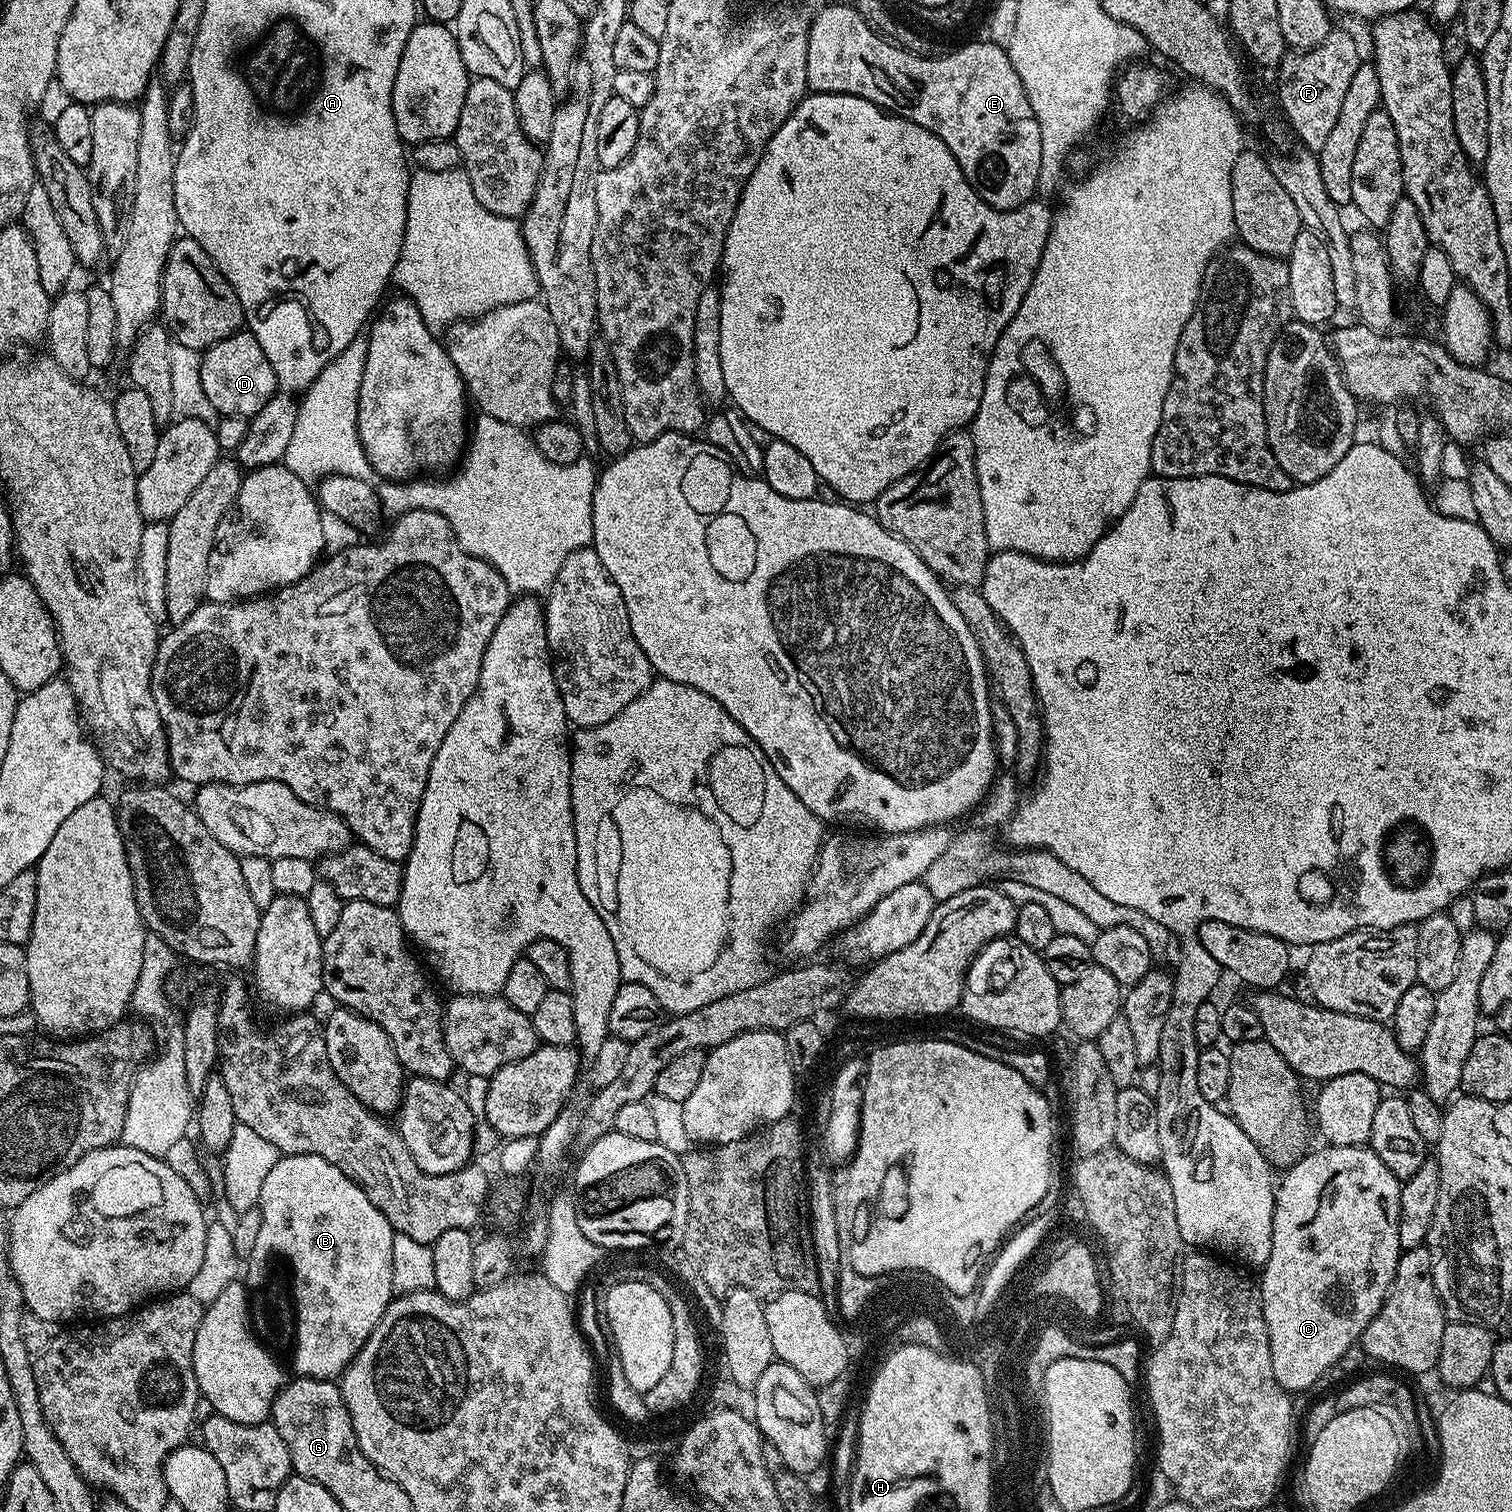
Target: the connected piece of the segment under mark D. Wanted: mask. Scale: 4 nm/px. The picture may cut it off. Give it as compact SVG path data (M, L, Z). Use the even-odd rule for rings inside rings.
M247 330L235 332L230 338L222 338L222 342L203 349L200 373L208 407L220 416L254 417L278 391L274 366L270 366L266 350L258 346L258 338Z

